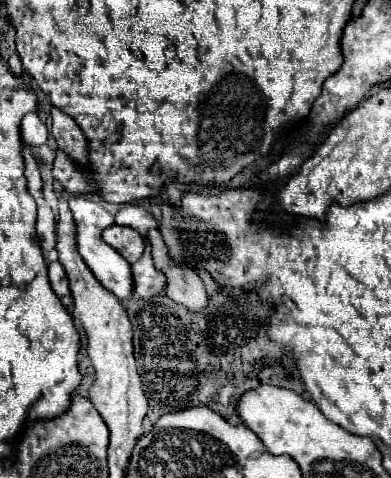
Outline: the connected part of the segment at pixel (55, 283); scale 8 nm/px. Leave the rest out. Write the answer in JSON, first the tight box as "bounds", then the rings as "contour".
{"bounds":[48,261,70,297],"contour":[[[58,261],[50,263],[48,265],[48,279],[50,279],[50,285],[52,285],[52,291],[58,295],[58,297],[64,297],[64,295],[70,295],[70,289],[68,289],[68,277],[62,269],[62,265]]]}

